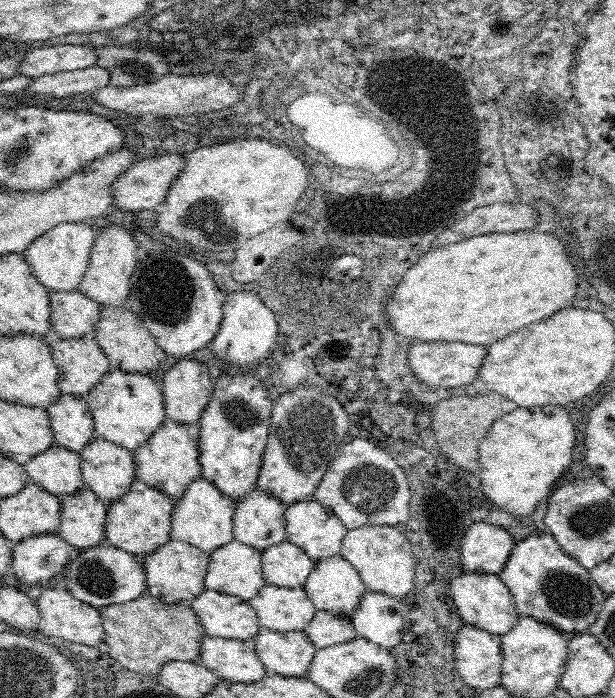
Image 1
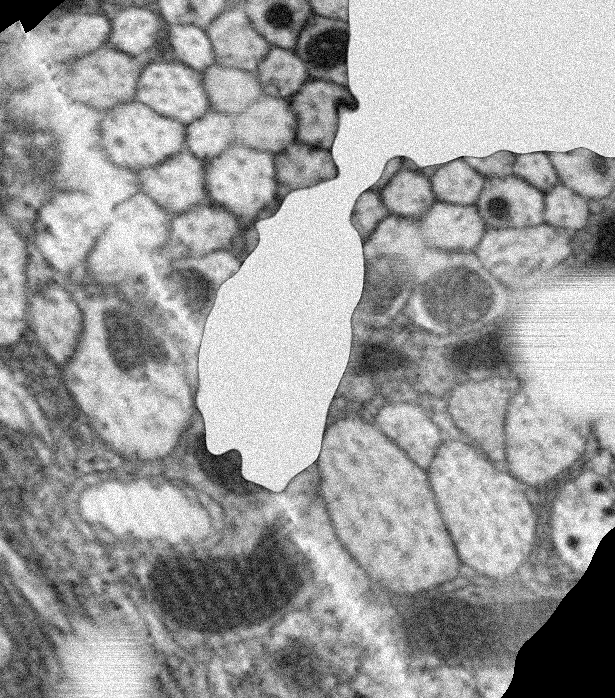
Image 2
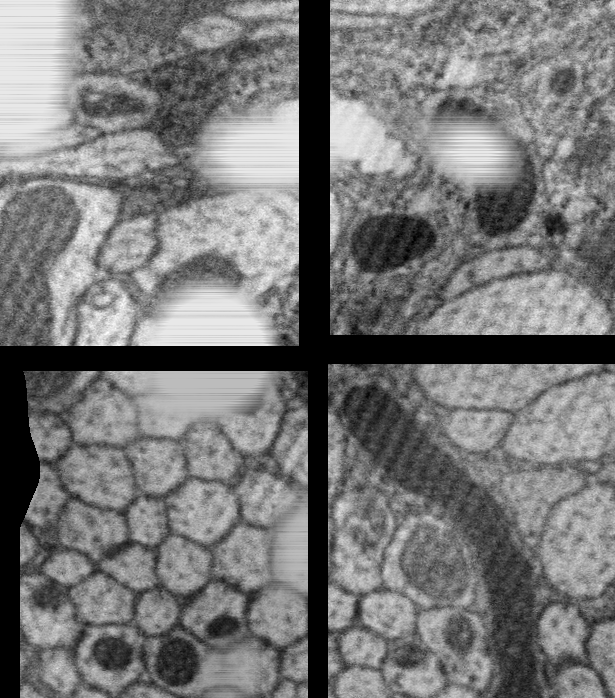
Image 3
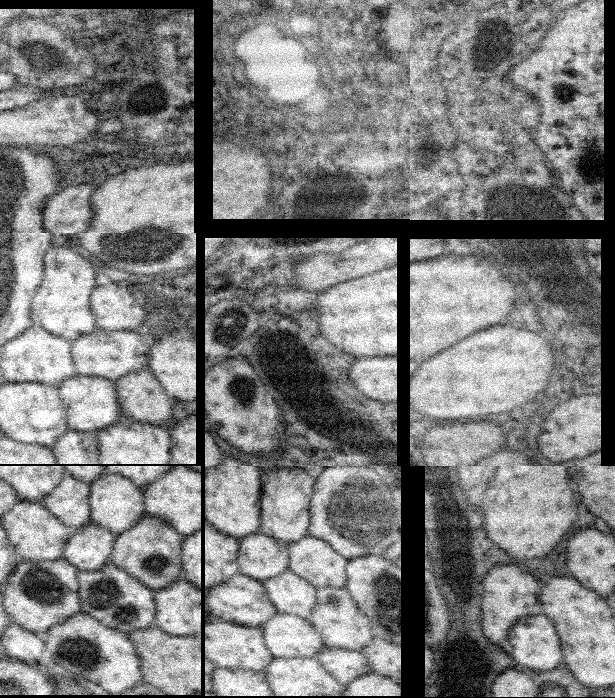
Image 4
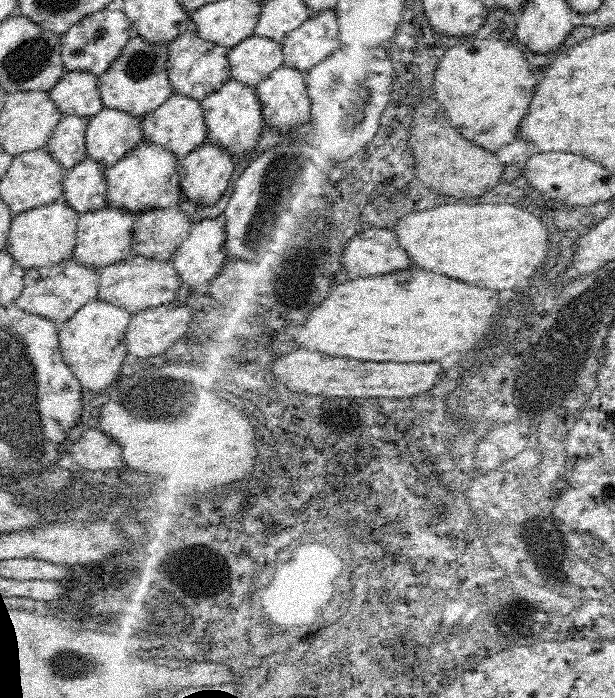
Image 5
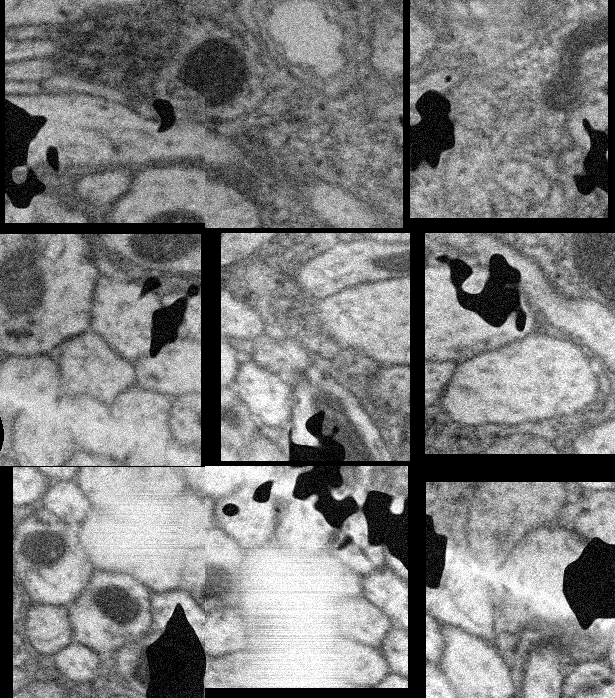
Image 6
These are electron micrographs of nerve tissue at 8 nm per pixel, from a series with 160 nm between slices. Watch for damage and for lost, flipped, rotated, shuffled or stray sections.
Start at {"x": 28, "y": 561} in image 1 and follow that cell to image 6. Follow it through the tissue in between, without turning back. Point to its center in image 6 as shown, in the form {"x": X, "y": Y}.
{"x": 116, "y": 610}

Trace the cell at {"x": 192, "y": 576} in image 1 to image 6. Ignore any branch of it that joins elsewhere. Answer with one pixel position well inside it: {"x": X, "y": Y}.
{"x": 222, "y": 631}

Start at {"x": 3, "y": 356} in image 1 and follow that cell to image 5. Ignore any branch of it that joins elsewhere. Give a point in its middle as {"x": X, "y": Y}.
{"x": 42, "y": 236}

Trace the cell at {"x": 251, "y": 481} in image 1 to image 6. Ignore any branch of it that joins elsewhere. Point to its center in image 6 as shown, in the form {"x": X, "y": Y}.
{"x": 305, "y": 528}

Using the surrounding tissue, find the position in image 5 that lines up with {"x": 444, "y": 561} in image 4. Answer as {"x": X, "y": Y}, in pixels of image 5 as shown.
{"x": 397, "y": 62}

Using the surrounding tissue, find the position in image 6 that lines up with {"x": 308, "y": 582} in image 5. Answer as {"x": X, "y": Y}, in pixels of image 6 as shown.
{"x": 328, "y": 59}

